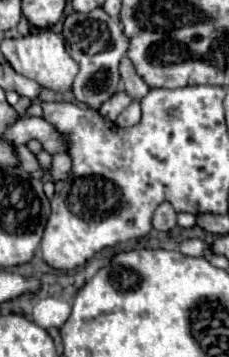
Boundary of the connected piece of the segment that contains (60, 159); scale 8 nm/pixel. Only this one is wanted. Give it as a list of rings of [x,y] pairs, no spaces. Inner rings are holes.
[[[55,154],[53,156],[53,164],[51,164],[51,176],[53,176],[53,180],[65,180],[69,170],[71,170],[69,154]]]

